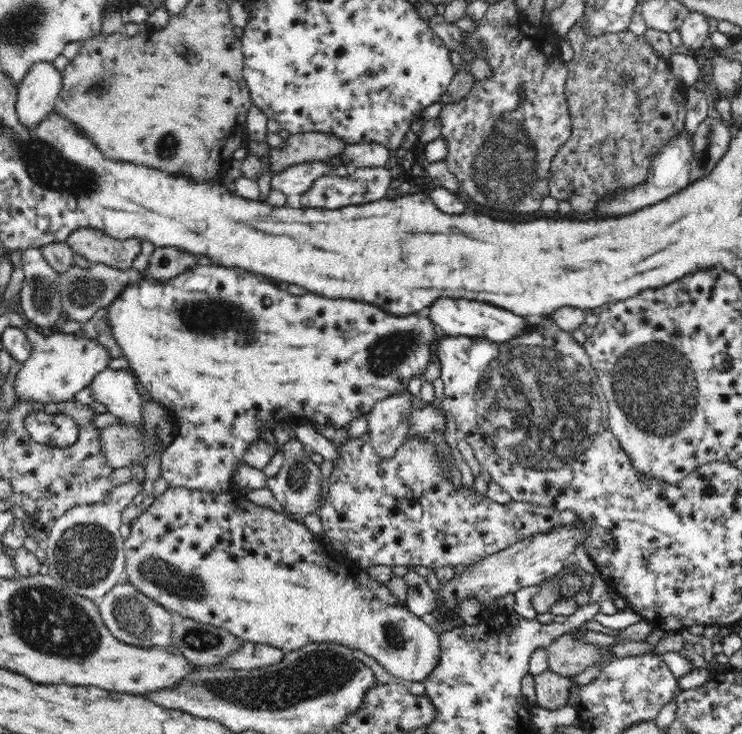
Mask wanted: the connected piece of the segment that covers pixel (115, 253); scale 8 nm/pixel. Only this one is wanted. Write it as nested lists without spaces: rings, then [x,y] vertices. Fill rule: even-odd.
[[[79,228],[65,240],[73,252],[89,260],[90,264],[104,264],[116,269],[132,269],[134,258],[141,252],[139,238],[120,240],[104,231]]]

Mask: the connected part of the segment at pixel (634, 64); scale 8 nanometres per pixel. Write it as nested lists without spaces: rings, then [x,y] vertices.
[[[580,20],[576,21],[574,26],[565,34],[564,39],[570,42],[572,50],[574,50],[573,58],[567,62],[568,76],[566,79],[566,100],[570,111],[572,130],[570,138],[558,149],[554,155],[549,170],[549,195],[556,200],[566,200],[574,206],[576,212],[580,214],[594,214],[595,204],[600,199],[609,199],[618,191],[625,191],[628,187],[642,184],[647,180],[648,173],[655,154],[658,154],[662,146],[666,146],[666,142],[670,142],[674,136],[684,132],[685,130],[685,114],[686,114],[686,90],[688,88],[684,82],[677,82],[672,77],[668,59],[661,57],[646,40],[645,35],[637,35],[628,29],[619,33],[604,33],[600,36],[590,36],[588,31],[584,31]]]

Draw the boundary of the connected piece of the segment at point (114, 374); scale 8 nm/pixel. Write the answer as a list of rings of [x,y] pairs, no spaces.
[[[107,367],[92,378],[86,387],[92,389],[94,402],[107,406],[107,412],[122,418],[128,425],[143,422],[142,404],[144,398],[136,387],[133,370],[112,370]]]

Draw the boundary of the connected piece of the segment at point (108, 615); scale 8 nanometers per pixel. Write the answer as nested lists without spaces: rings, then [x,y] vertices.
[[[124,578],[118,581],[102,598],[96,601],[103,623],[112,636],[118,640],[137,646],[138,648],[166,648],[173,644],[172,626],[177,616],[163,606],[156,604],[142,592],[138,591],[132,583]]]

